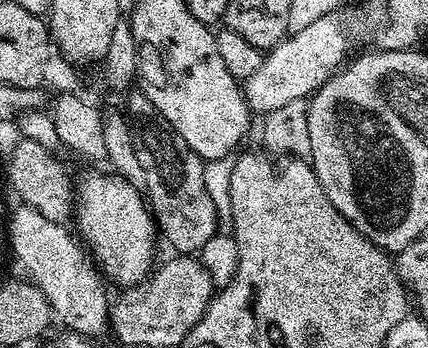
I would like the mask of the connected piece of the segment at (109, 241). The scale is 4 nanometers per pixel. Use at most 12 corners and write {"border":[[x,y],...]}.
{"border":[[88,175],[75,230],[109,284],[154,270],[156,220],[141,188]]}

